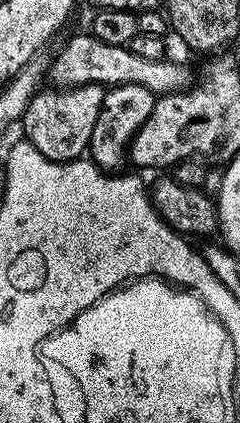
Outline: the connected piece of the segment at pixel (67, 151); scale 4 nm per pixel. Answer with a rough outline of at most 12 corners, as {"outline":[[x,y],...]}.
{"outline":[[106,86],[38,90],[24,139],[51,162],[89,151]]}

